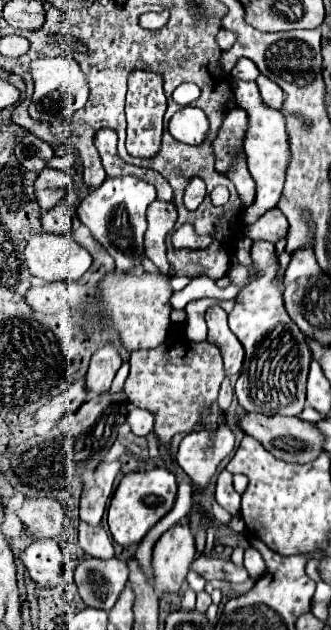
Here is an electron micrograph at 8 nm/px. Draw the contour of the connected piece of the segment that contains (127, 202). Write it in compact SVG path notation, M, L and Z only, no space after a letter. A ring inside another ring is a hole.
M107 176L105 182L93 188L77 208L79 220L89 228L91 236L105 246L121 272L139 270L135 264L143 256L143 234L147 230L145 212L155 198L155 188L149 182L143 182L135 176Z

